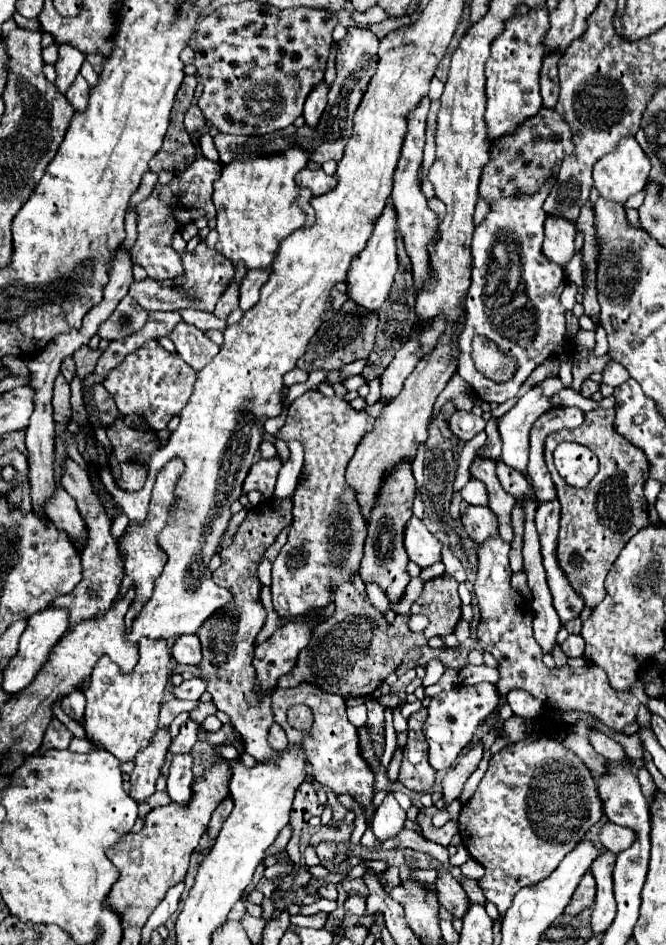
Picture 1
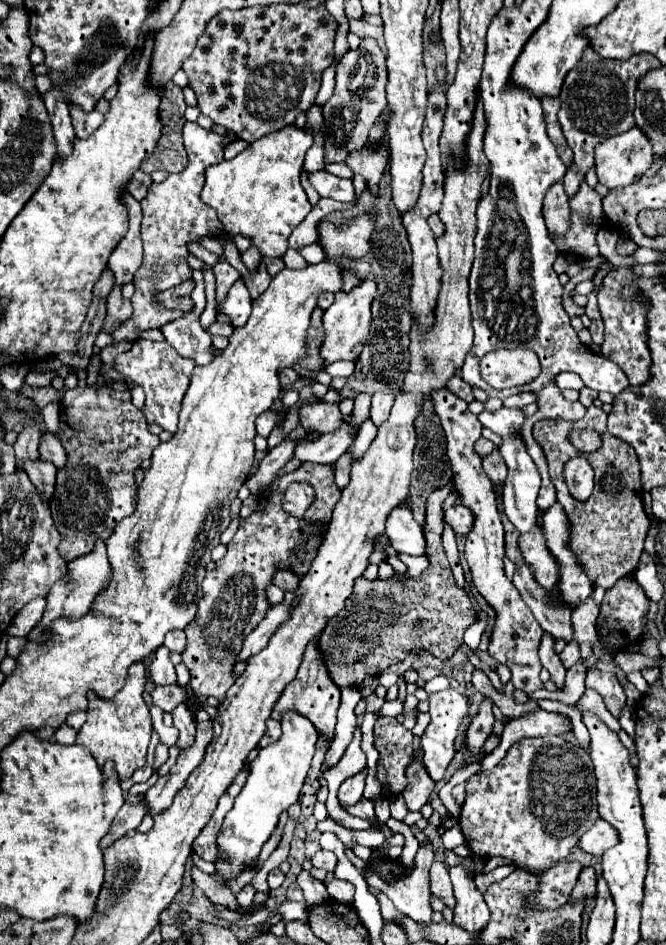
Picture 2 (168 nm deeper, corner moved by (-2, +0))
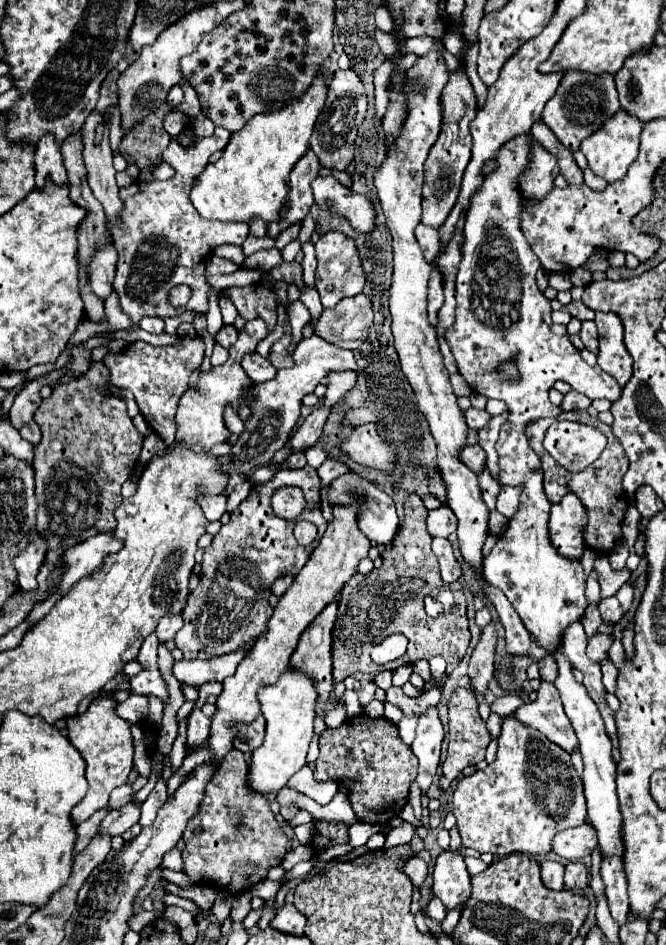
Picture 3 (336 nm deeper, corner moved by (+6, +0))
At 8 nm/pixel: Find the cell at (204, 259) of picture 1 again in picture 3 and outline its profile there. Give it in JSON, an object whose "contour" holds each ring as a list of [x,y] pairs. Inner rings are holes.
{"contour":[[[176,285],[176,287],[170,289],[168,301],[170,301],[170,305],[174,305],[174,307],[184,307],[190,297],[192,297],[192,291],[190,291],[188,285]]]}

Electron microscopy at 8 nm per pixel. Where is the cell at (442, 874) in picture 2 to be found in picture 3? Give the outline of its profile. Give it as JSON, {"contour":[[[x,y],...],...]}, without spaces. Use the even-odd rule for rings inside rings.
{"contour":[[[412,857],[412,859],[406,863],[404,873],[412,879],[414,887],[422,887],[424,881],[426,881],[426,877],[428,877],[428,865],[426,865],[426,861],[422,861],[420,857]]]}

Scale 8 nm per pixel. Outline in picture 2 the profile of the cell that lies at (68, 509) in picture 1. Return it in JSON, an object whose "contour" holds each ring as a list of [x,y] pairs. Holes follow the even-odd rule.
{"contour":[[[24,461],[22,463],[24,471],[28,473],[30,481],[40,489],[40,497],[44,501],[50,501],[54,493],[54,483],[56,483],[56,467],[48,461]]]}

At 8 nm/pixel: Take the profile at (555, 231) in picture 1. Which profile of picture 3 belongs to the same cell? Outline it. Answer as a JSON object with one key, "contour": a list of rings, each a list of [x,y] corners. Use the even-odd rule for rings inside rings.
{"contour":[[[532,141],[532,161],[520,179],[522,195],[528,201],[542,201],[552,189],[558,175],[556,157]]]}

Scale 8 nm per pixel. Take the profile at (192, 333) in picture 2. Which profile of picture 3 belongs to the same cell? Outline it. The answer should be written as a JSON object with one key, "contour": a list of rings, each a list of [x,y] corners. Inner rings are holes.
{"contour":[[[144,317],[140,323],[138,323],[140,329],[148,331],[148,333],[156,333],[156,335],[162,335],[164,333],[164,321],[158,321],[156,317]]]}

